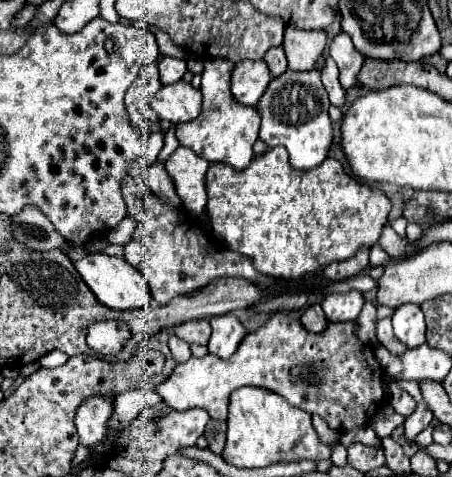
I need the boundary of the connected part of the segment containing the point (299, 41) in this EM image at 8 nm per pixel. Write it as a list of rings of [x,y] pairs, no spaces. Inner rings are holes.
[[[286,29],[282,47],[286,49],[288,67],[292,71],[310,71],[326,47],[326,33]]]

